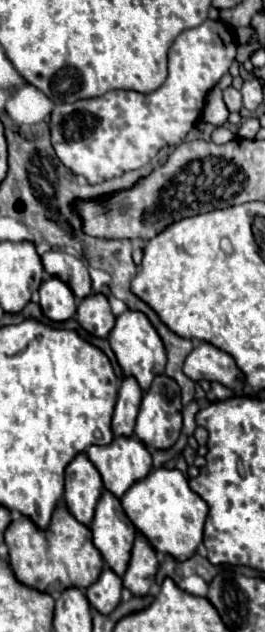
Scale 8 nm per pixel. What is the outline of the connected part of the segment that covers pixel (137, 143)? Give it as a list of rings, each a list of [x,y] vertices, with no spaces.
[[[205,20],[201,26],[193,30],[185,30],[179,34],[179,38],[173,42],[169,50],[169,62],[171,72],[163,86],[149,94],[141,92],[127,92],[127,90],[111,90],[101,98],[89,98],[89,100],[77,100],[73,104],[59,104],[51,112],[49,128],[51,128],[51,142],[55,148],[55,154],[63,164],[77,176],[83,176],[89,184],[99,184],[111,178],[117,178],[129,170],[137,170],[151,162],[161,148],[165,146],[177,146],[185,140],[187,132],[195,126],[195,122],[201,118],[203,102],[207,92],[219,82],[219,78],[229,70],[231,62],[235,60],[237,40],[235,32],[223,24],[221,20]]]

